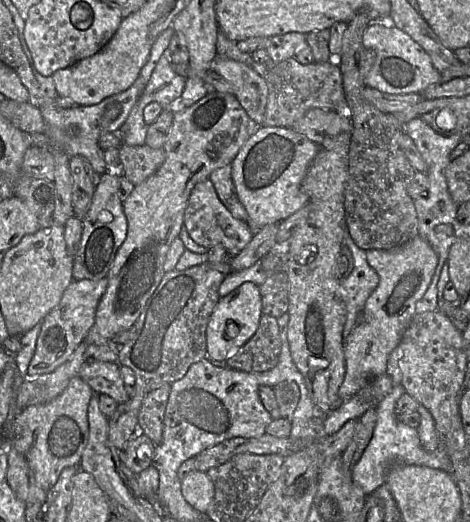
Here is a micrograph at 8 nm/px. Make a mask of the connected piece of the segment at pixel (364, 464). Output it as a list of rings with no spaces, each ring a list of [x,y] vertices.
[[[394,385],[386,397],[376,406],[377,421],[371,439],[364,449],[360,459],[352,469],[352,480],[359,486],[365,495],[371,495],[384,484],[390,466],[397,464],[426,466],[446,472],[452,476],[452,464],[447,460],[444,452],[428,452],[423,449],[417,428],[412,428],[400,422],[395,413],[395,404],[405,393],[401,385]]]

